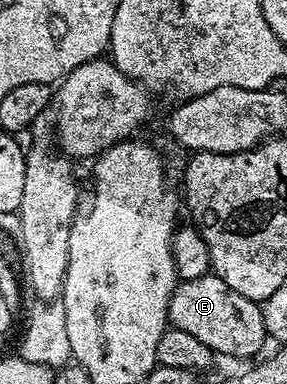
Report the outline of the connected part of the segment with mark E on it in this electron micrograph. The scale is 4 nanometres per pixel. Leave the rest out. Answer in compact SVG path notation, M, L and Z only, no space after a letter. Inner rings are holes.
M211 272L198 280L177 281L176 290L170 296L168 321L171 329L190 332L190 336L202 340L206 348L217 355L225 354L228 358L255 359L255 354L263 348L264 340L269 337L263 322L261 303L238 296L230 284Z

